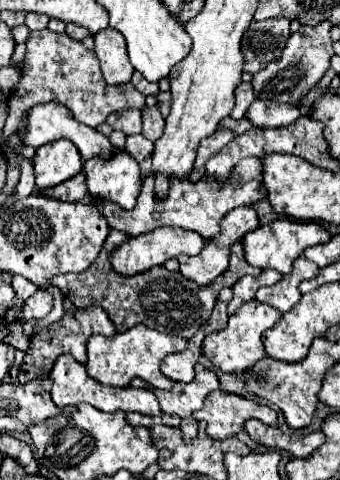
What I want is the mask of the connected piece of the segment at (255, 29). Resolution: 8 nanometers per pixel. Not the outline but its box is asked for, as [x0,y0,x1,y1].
[242,17,290,75]

